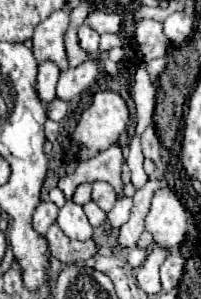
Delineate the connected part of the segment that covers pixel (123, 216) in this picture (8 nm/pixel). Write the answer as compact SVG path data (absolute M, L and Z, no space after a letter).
M124 198L124 200L118 200L116 206L108 212L108 224L112 228L112 236L116 236L116 232L120 230L120 226L128 220L130 206L132 206L132 198Z

